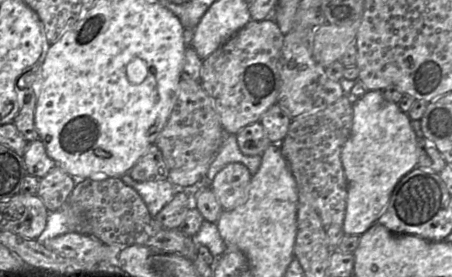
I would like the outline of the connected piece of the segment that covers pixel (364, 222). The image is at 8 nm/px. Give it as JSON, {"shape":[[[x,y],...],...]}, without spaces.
{"shape":[[[367,91],[353,103],[351,133],[342,148],[341,161],[348,183],[345,218],[342,225],[347,235],[362,235],[377,223],[387,207],[390,196],[397,183],[418,164],[416,135],[411,127],[411,119],[401,111],[398,104],[386,100],[383,91]]]}

